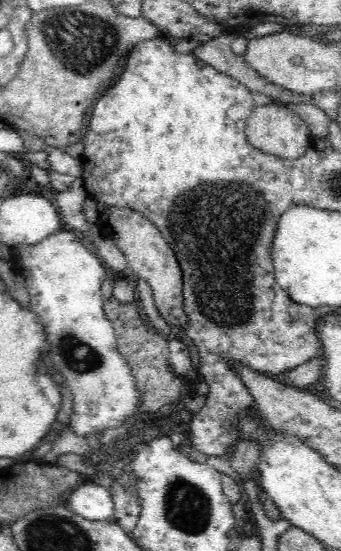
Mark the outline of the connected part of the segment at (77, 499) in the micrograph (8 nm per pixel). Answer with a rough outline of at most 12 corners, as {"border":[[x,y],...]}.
{"border":[[104,484],[77,485],[66,506],[87,520],[113,520]]}

